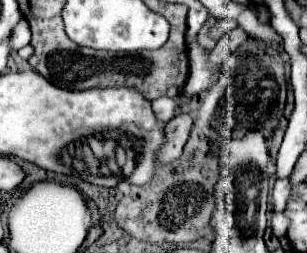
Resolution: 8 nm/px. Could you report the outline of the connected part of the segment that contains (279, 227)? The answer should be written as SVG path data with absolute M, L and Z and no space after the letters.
M285 212L273 214L273 218L271 218L271 228L273 228L273 234L275 234L275 236L281 236L281 234L287 232L287 228L289 228L289 218L285 216Z

